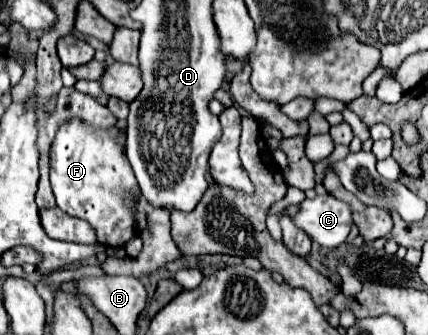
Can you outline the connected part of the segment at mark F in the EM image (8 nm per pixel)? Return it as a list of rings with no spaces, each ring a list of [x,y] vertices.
[[[71,119],[61,125],[53,145],[51,145],[51,185],[57,207],[61,207],[71,217],[85,219],[97,233],[97,241],[109,247],[123,247],[135,233],[135,219],[131,213],[131,201],[137,193],[137,181],[131,171],[131,165],[125,157],[125,151],[115,143],[115,135],[121,133],[117,127],[109,131],[91,129],[79,119]]]

